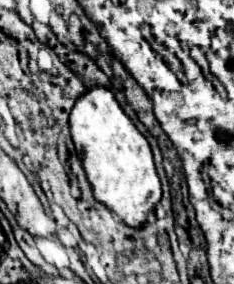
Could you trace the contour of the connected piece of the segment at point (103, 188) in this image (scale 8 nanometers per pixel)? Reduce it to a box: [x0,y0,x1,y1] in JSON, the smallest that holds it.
[69,88,161,228]

